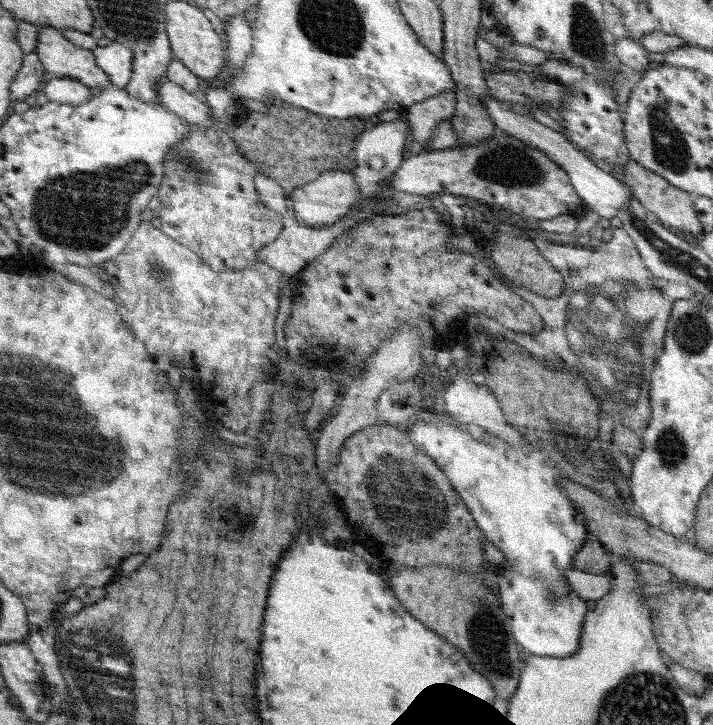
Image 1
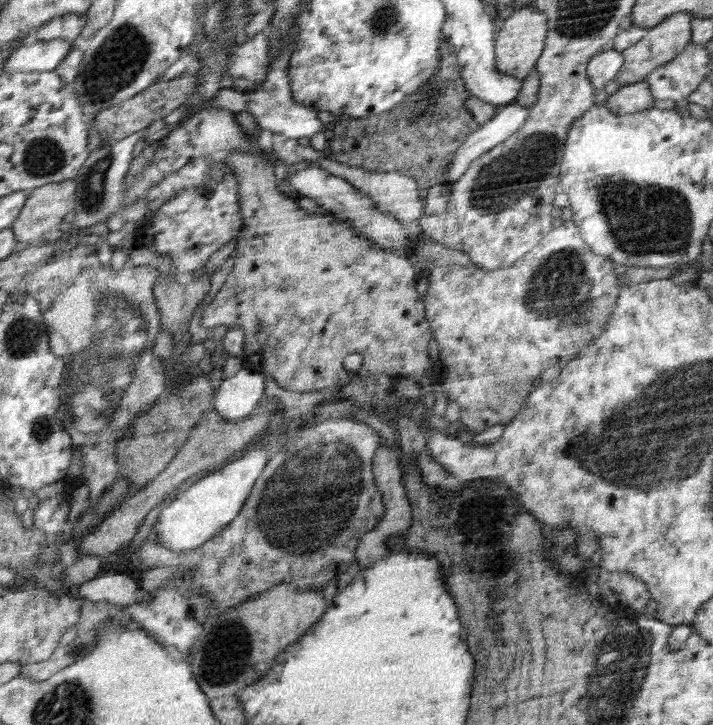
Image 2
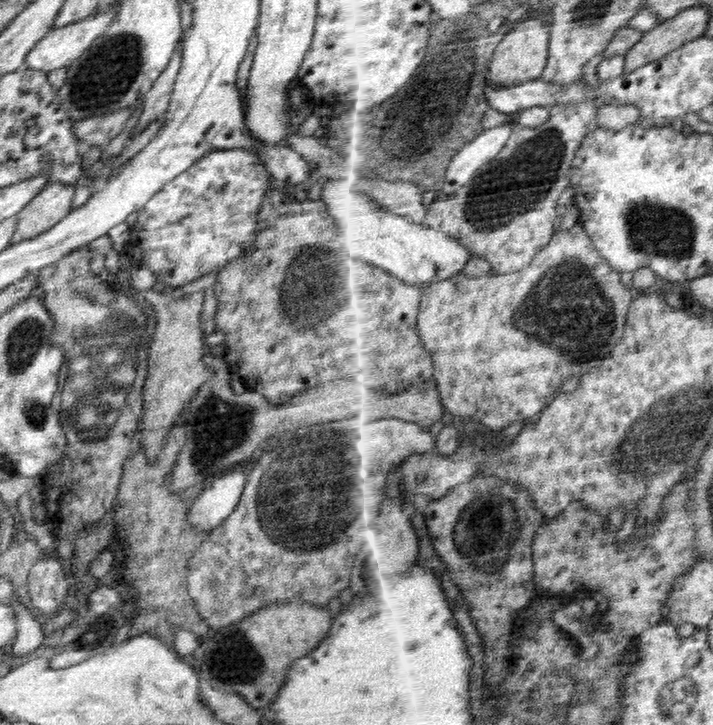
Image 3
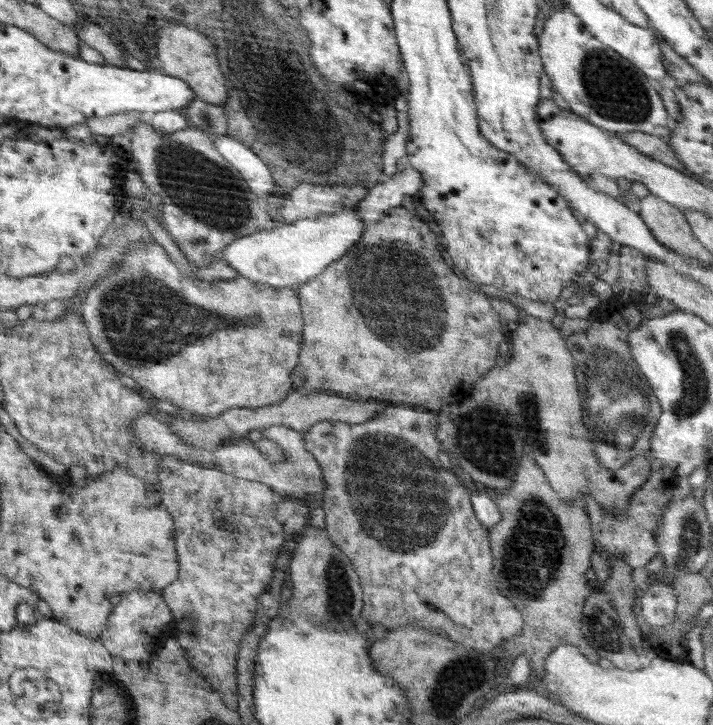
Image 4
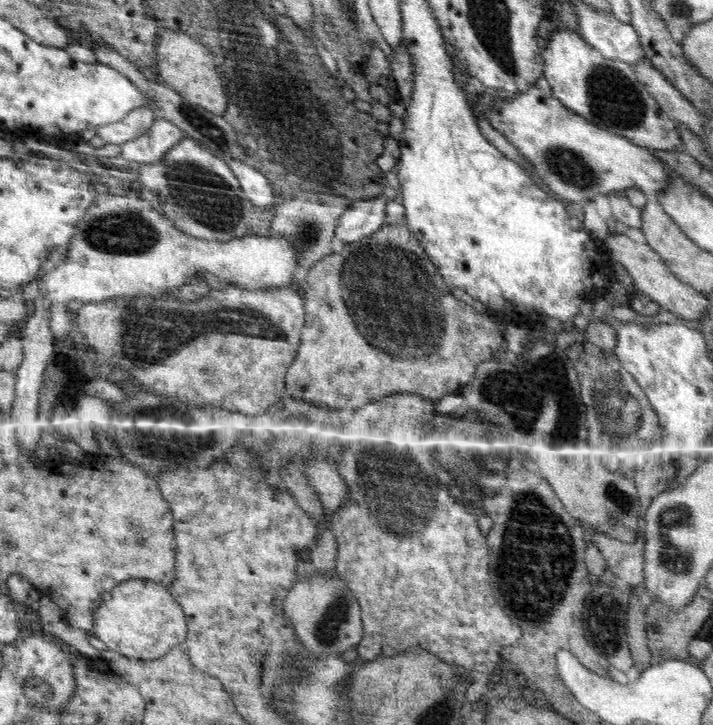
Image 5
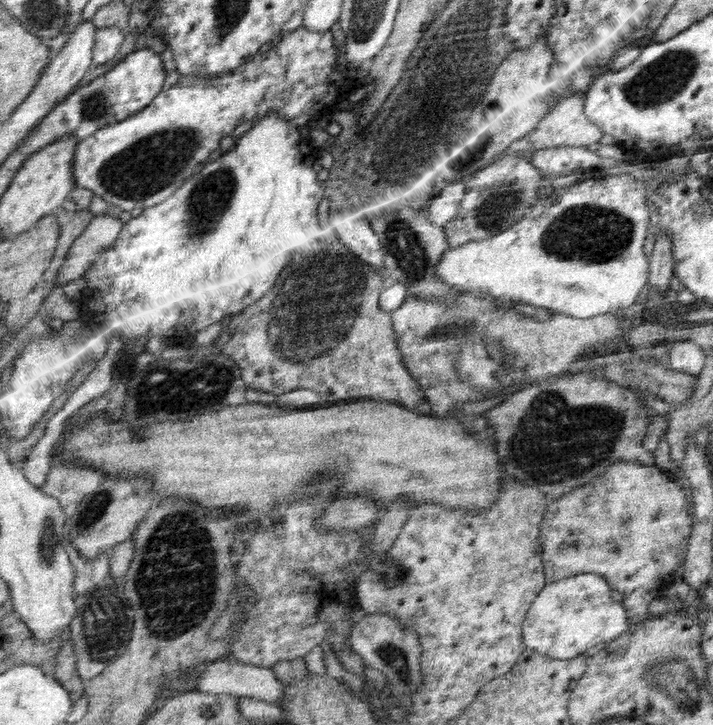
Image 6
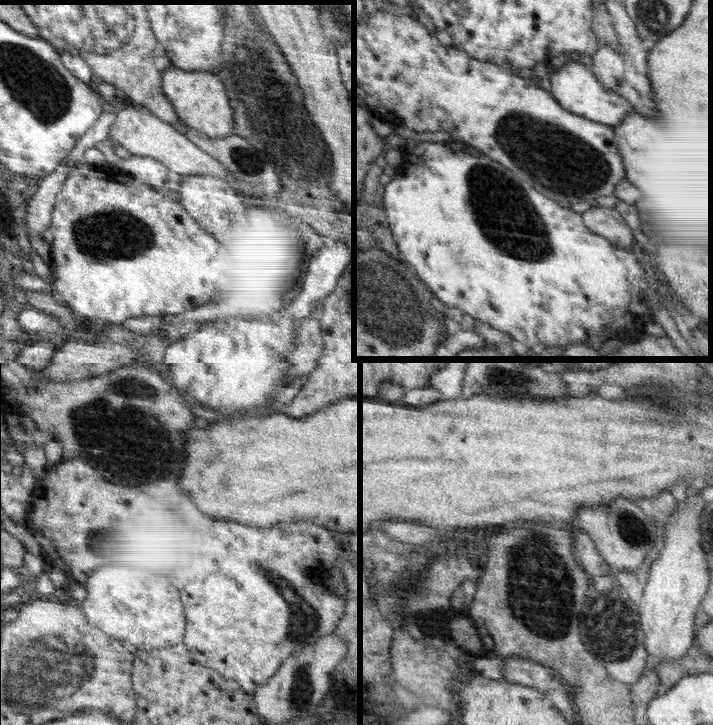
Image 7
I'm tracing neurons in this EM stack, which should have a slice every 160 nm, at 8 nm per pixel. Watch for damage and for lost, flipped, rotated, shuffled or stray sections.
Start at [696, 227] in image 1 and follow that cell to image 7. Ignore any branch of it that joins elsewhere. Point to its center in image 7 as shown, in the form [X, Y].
[696, 276]

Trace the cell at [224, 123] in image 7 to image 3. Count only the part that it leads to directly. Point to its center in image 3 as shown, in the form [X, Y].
[522, 55]

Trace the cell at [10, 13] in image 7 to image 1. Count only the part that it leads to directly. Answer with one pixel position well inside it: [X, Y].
[61, 58]

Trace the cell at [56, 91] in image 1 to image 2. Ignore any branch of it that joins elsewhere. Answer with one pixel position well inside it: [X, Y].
[633, 98]

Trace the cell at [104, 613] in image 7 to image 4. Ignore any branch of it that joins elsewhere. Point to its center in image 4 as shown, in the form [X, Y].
[138, 626]

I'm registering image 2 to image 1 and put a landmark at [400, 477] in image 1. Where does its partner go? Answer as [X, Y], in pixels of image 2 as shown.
[312, 477]

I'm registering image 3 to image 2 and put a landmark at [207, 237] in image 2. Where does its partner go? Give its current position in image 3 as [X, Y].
[206, 232]

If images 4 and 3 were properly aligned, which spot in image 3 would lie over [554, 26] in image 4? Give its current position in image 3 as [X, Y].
[157, 21]

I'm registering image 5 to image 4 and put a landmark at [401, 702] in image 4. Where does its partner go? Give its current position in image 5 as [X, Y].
[405, 702]

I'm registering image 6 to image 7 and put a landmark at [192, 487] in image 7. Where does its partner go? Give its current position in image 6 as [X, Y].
[517, 489]

